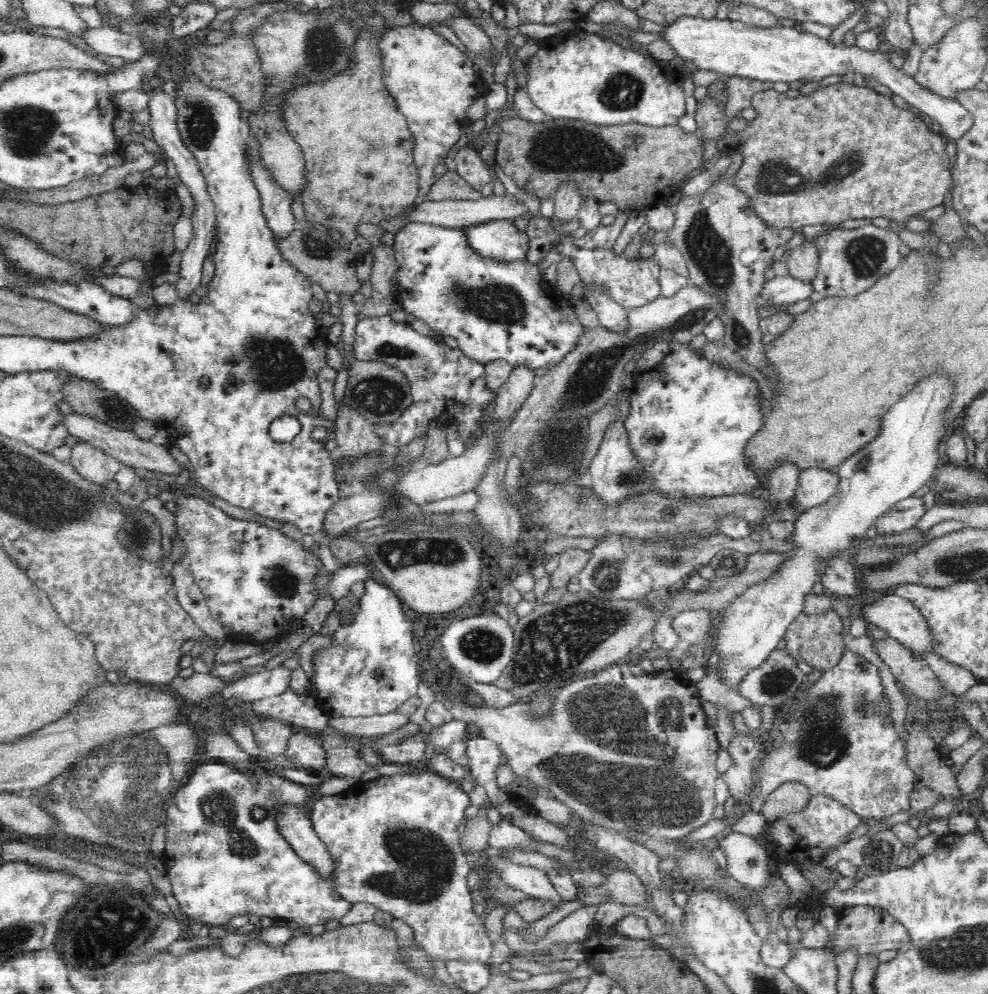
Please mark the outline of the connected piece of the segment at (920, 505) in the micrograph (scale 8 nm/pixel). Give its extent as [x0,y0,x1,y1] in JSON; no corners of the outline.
[873,495,928,534]

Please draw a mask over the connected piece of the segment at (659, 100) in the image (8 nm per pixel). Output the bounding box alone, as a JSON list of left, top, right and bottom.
[524,28,686,127]

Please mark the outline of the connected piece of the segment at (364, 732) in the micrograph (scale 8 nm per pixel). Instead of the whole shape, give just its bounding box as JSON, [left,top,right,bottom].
[330,712,410,739]

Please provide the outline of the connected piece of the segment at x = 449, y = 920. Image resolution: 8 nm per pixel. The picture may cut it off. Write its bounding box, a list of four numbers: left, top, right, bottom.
[311,768,494,964]

